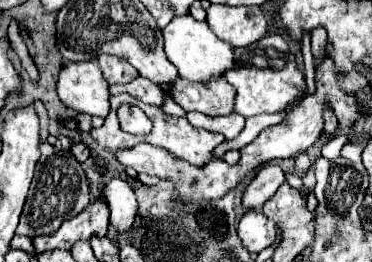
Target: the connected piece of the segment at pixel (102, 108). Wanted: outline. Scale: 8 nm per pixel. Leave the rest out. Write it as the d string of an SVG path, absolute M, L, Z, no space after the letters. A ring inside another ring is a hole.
M67 62L59 74L59 82L57 82L57 94L61 98L63 104L67 104L69 108L83 112L83 114L91 114L91 116L101 116L105 118L109 114L109 82L103 78L101 68L97 66L97 62Z

